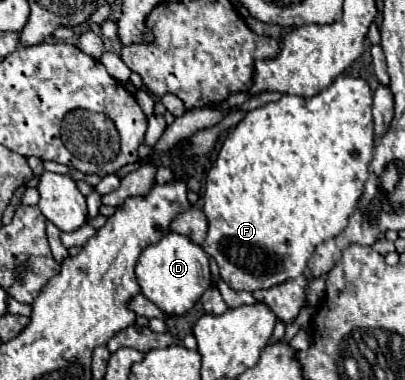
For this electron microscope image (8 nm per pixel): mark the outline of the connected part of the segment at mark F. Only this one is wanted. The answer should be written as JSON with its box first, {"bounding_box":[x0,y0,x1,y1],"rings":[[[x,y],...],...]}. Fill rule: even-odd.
{"bounding_box":[202,77,372,293],"rings":[[[338,77],[312,99],[282,95],[278,103],[248,111],[224,139],[218,159],[208,171],[204,191],[208,235],[202,249],[218,263],[224,283],[232,291],[254,293],[302,275],[316,245],[336,237],[354,213],[368,179],[372,147],[372,93],[364,79]]]}

